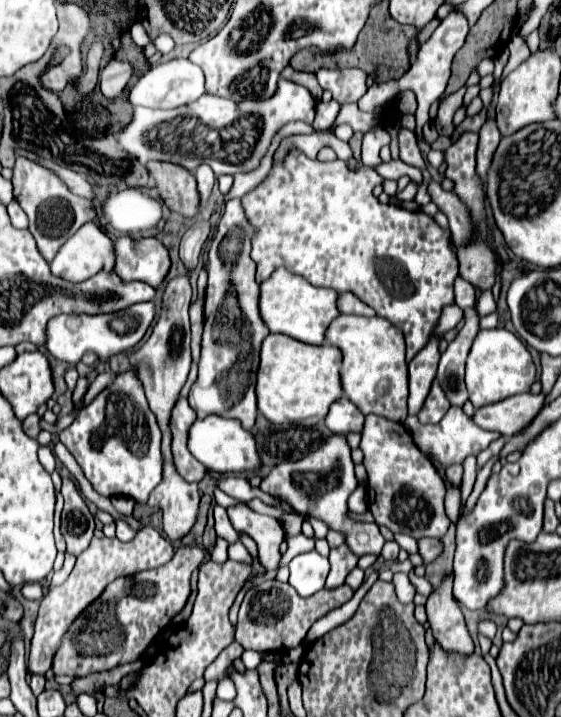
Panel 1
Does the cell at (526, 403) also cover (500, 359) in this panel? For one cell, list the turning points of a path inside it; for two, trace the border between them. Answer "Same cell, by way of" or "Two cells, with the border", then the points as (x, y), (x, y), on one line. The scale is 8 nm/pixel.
Two cells, with the border (476, 409), (483, 409), (484, 406), (496, 404), (496, 402), (503, 402), (506, 398), (511, 398), (512, 396), (518, 394), (530, 392)

